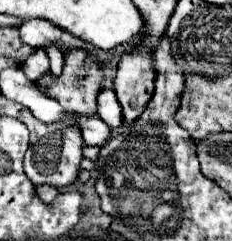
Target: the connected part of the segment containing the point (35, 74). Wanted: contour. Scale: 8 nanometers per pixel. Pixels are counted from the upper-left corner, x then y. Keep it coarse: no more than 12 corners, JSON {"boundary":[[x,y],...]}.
{"boundary":[[36,49],[22,65],[34,83],[48,73],[48,55]]}

